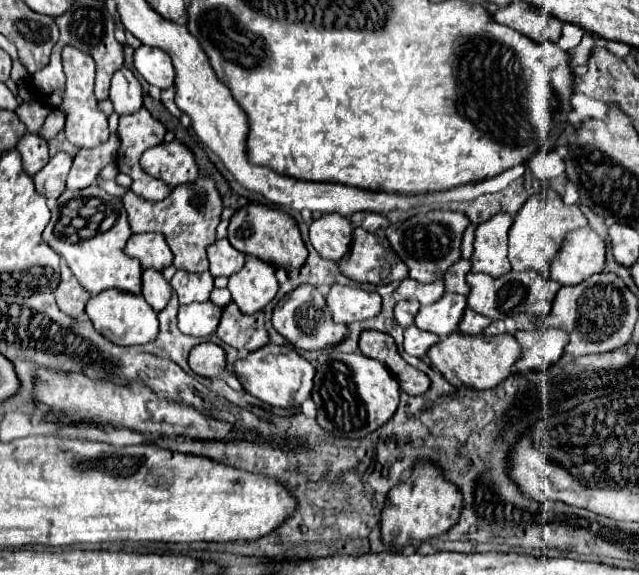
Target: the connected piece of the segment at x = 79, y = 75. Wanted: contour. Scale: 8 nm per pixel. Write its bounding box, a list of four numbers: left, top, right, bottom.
[59,45,109,147]

